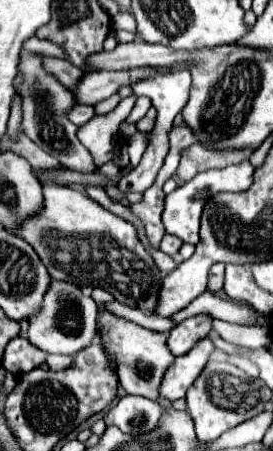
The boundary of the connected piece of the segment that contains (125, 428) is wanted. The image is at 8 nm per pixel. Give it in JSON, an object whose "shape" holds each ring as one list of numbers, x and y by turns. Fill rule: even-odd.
{"shape":[[125,395,105,415,107,425,119,427,123,433,149,433,161,417,161,407,145,397]]}

